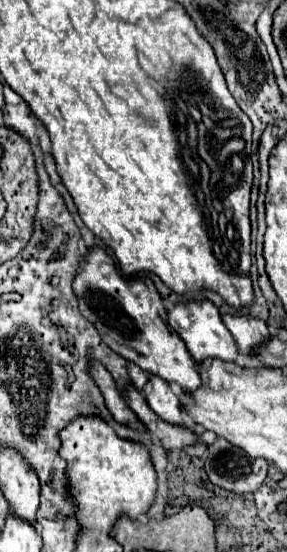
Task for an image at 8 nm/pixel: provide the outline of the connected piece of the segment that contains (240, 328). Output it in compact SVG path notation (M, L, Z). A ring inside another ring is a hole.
M220 315L220 317L224 325L232 331L232 337L236 339L240 353L248 357L252 355L254 347L258 347L270 337L268 325L258 317L246 317L246 315Z

